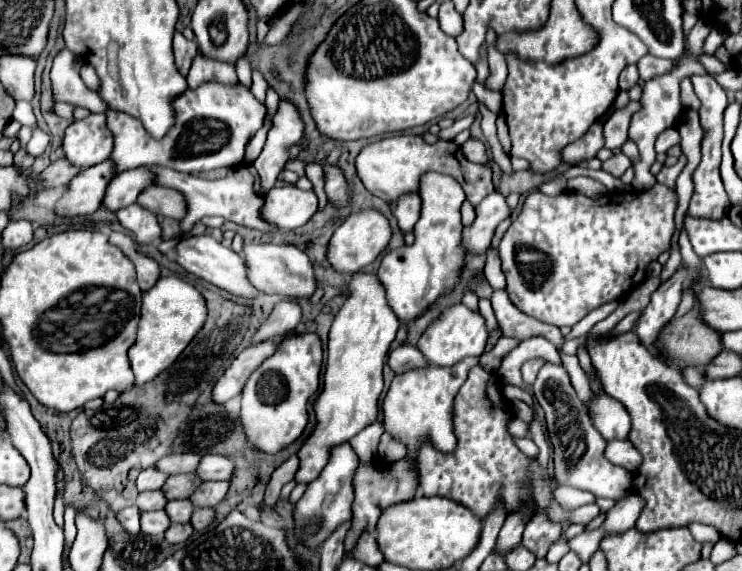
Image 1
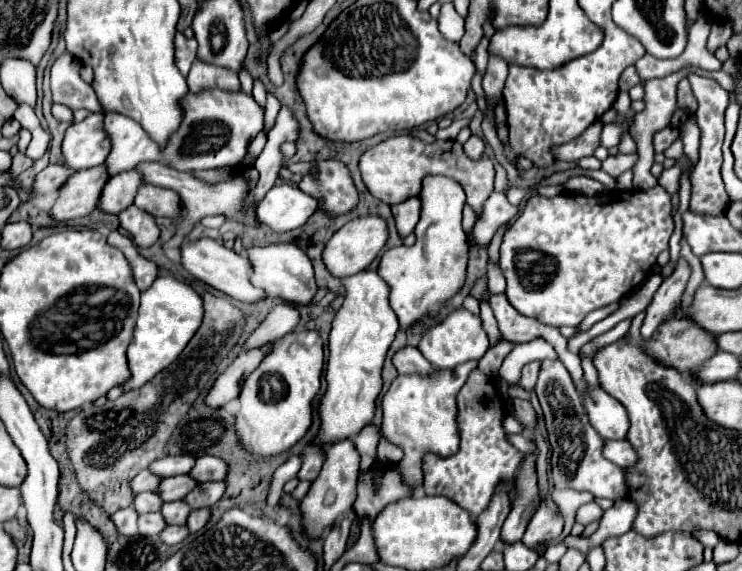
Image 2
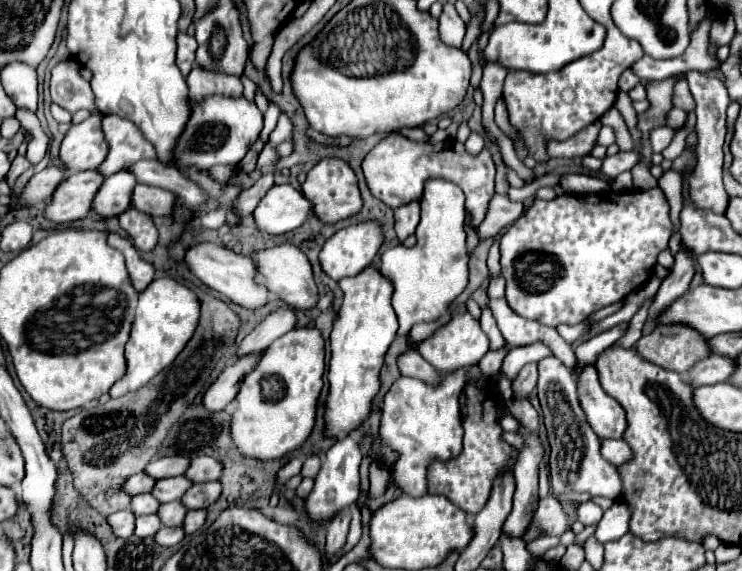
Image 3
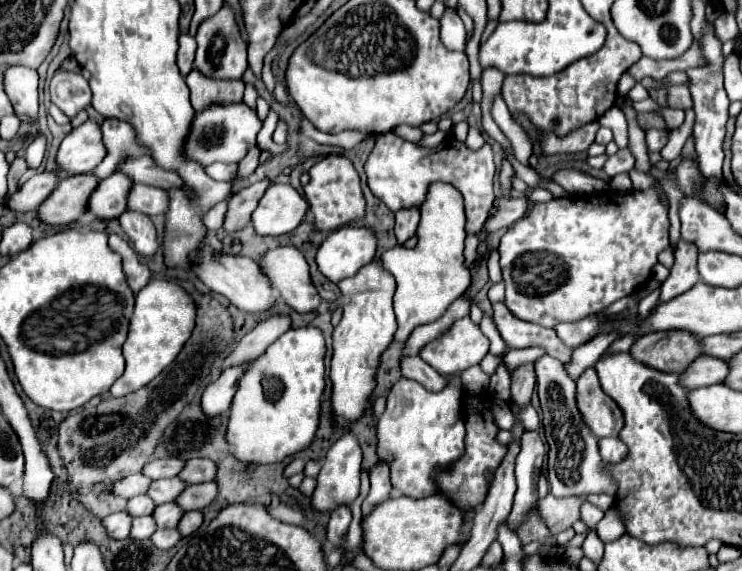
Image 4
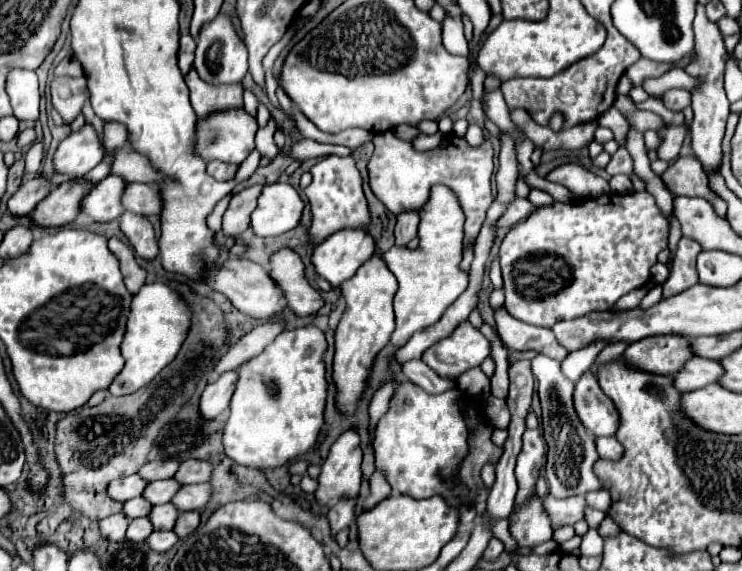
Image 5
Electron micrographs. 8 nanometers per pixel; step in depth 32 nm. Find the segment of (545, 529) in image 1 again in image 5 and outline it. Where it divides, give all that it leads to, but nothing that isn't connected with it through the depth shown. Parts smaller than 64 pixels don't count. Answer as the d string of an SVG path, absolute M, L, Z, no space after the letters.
M546 496L542 502L544 502L546 512L552 518L554 528L562 526L562 524L576 524L578 520L584 518L584 510L586 510L584 496L570 496L564 500L556 500L552 496Z

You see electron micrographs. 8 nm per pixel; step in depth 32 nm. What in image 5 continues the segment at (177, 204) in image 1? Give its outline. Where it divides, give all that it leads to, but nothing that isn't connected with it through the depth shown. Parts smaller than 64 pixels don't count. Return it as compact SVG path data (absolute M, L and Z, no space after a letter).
M130 182L124 186L122 206L126 212L150 216L150 214L158 214L162 210L162 200L160 200L160 194L154 190L154 186Z

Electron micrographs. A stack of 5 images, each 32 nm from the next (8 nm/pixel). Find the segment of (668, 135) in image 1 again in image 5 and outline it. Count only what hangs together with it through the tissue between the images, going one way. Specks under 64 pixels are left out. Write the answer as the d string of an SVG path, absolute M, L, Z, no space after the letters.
M646 130L643 133L644 142L646 142L646 148L648 148L648 156L650 156L650 160L654 160L656 156L656 146L658 146L658 134L656 134L656 130Z

